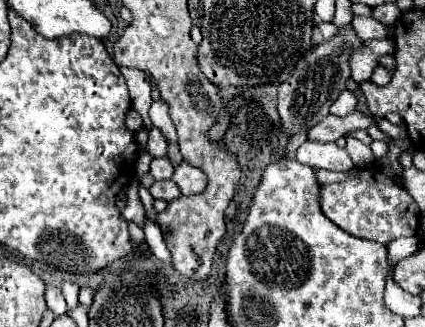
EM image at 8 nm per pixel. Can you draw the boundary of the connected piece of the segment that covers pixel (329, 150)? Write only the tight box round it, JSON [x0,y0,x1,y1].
[296,139,354,171]

